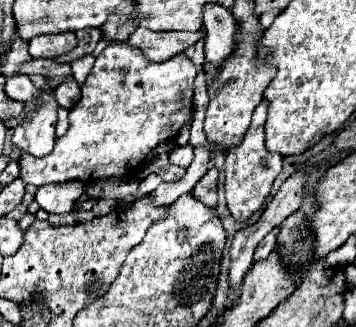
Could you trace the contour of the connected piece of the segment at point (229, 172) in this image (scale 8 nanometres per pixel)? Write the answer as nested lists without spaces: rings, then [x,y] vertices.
[[[264,98],[260,102],[260,106],[254,110],[252,122],[248,132],[244,134],[242,142],[234,148],[226,150],[226,160],[224,160],[224,192],[226,192],[226,204],[228,210],[232,212],[232,216],[238,222],[248,220],[264,202],[264,198],[268,196],[274,178],[280,174],[282,170],[282,156],[272,154],[266,150],[264,146],[264,124],[266,124],[266,114],[268,114],[268,106],[270,102]]]

